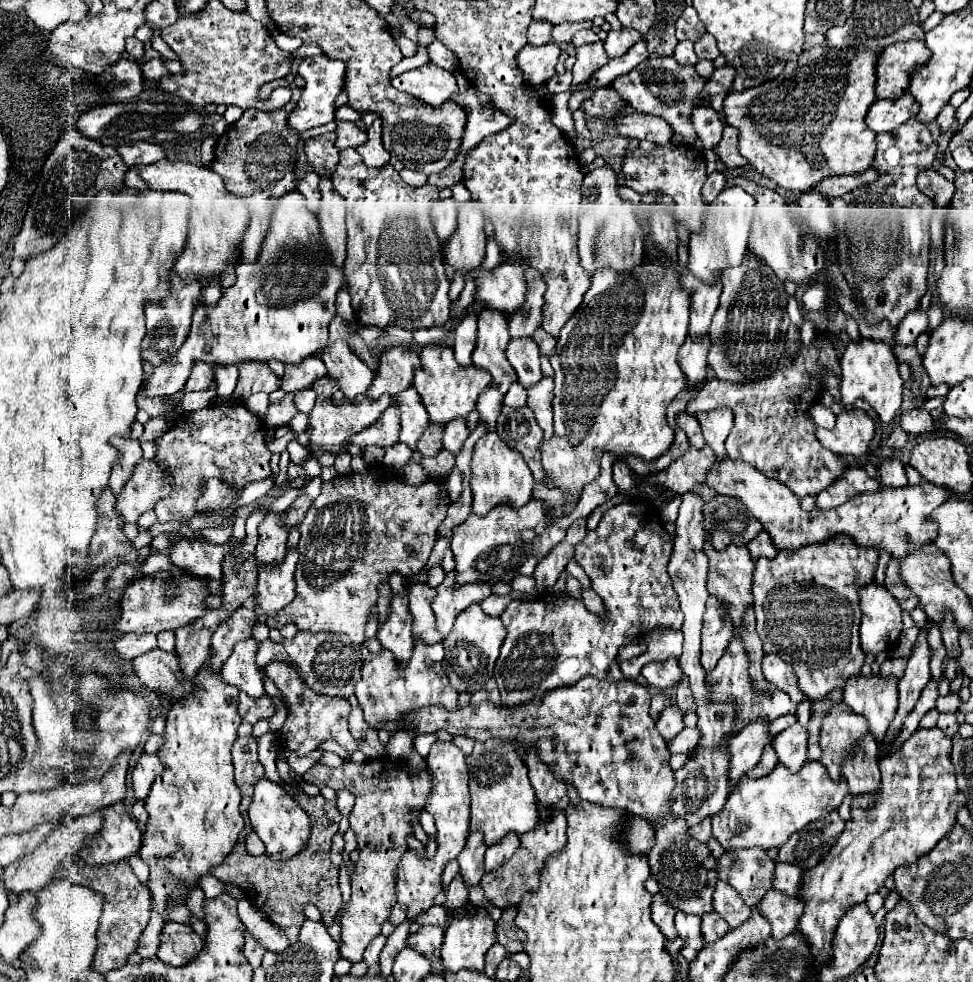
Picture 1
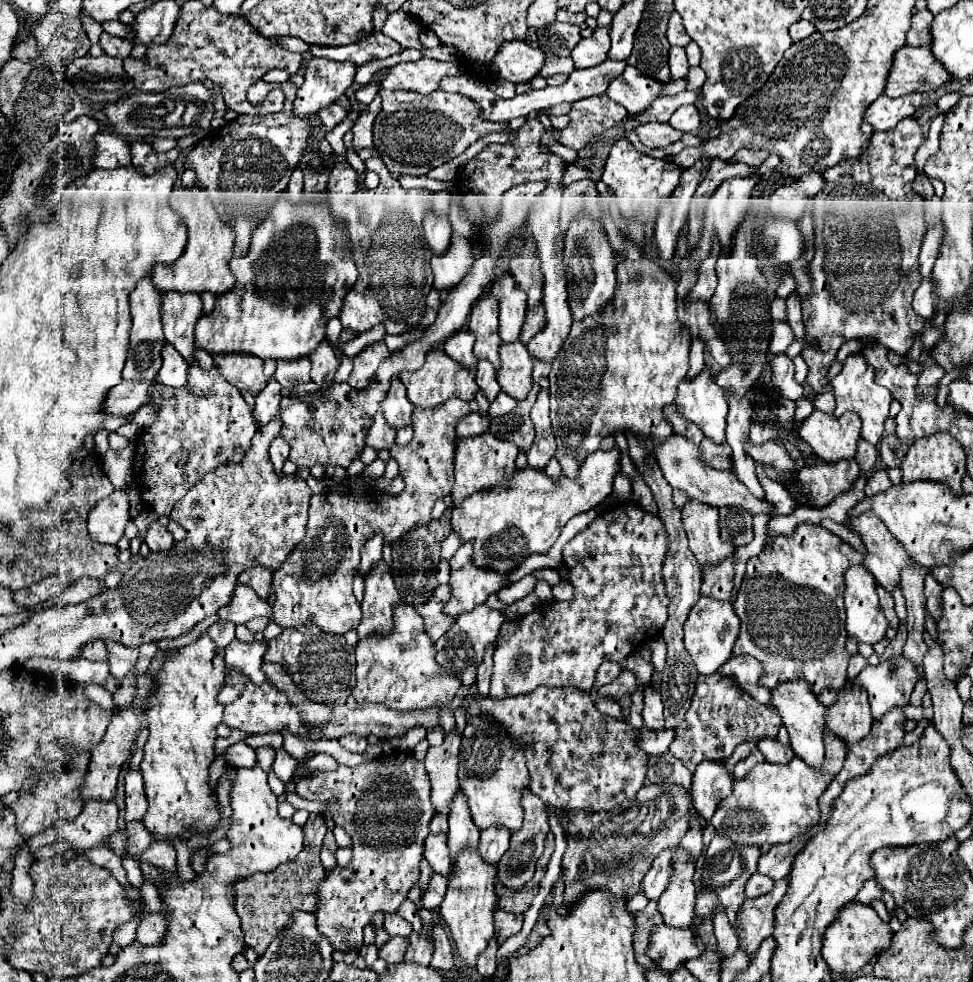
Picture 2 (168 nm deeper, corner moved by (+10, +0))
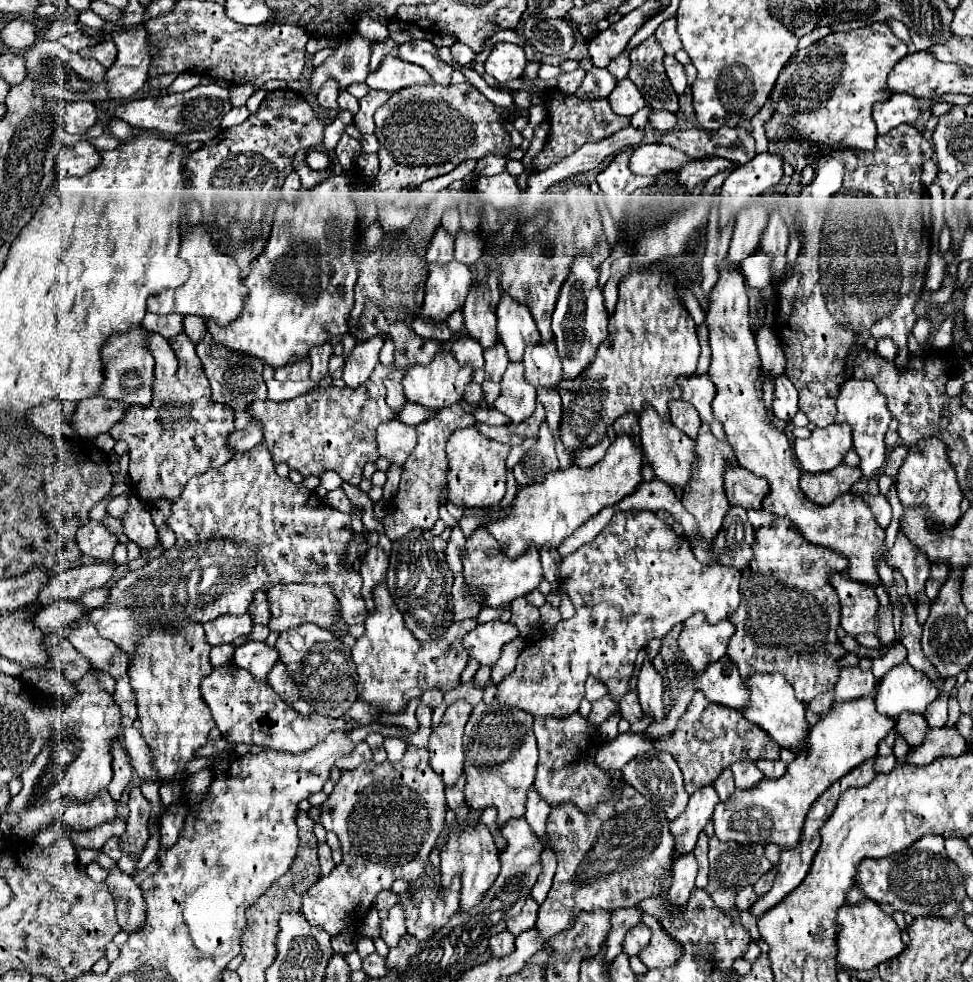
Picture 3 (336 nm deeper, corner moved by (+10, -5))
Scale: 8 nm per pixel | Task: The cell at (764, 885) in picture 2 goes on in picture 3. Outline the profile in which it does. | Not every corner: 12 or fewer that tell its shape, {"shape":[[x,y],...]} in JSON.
{"shape":[[751,885],[737,893],[737,909],[747,911],[757,901]]}

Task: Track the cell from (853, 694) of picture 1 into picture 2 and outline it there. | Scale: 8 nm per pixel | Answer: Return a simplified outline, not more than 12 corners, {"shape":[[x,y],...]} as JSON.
{"shape":[[905,656],[861,670],[873,718],[907,706],[919,670]]}

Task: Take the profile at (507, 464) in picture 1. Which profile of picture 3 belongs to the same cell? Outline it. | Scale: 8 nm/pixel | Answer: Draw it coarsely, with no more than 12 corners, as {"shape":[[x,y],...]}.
{"shape":[[457,429],[447,441],[449,501],[491,507],[505,495],[511,447]]}

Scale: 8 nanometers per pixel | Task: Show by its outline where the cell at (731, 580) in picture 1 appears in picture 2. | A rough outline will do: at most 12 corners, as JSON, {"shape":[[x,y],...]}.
{"shape":[[681,508],[689,550],[701,570],[733,556],[719,536],[717,508]]}

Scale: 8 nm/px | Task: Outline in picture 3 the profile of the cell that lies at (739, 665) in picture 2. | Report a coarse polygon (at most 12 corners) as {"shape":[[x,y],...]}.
{"shape":[[729,657],[697,677],[709,701],[745,709],[749,689]]}

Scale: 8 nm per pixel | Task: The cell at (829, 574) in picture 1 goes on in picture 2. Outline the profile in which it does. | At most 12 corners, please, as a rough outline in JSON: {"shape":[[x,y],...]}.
{"shape":[[819,524],[747,562],[733,654],[761,686],[841,690],[843,572],[863,554]]}

